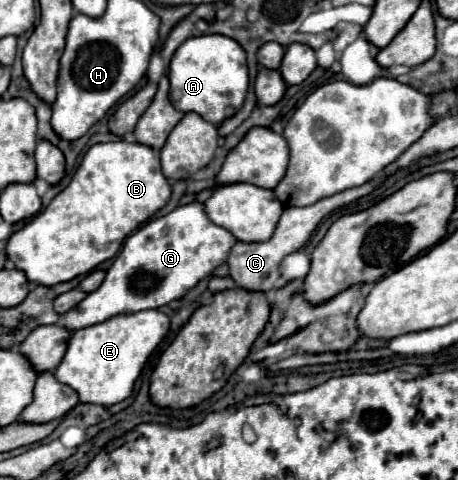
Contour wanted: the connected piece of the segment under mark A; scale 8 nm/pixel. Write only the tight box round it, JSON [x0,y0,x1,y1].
[170,35,248,125]

